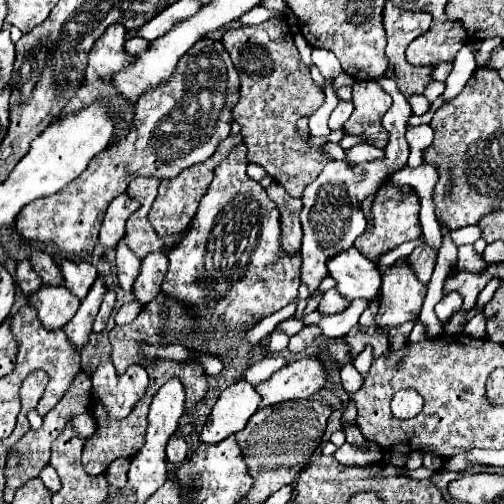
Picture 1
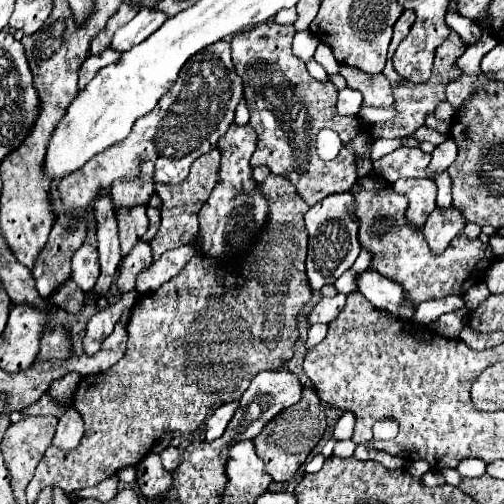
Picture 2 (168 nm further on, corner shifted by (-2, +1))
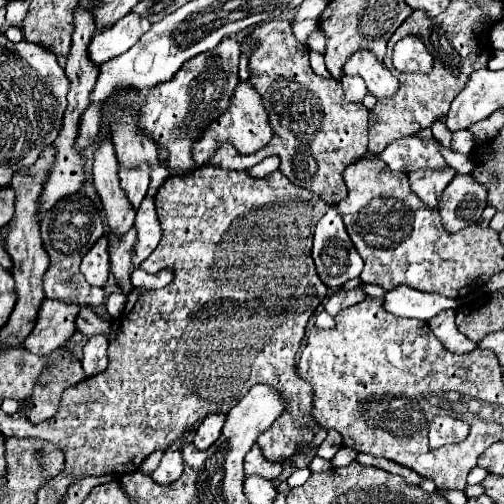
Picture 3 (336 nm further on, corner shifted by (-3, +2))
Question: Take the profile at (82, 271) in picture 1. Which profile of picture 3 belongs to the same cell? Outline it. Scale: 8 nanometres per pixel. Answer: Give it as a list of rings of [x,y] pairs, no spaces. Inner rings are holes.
[[[102,236],[102,240],[96,242],[96,246],[90,248],[90,252],[84,256],[80,264],[80,272],[84,274],[86,282],[92,286],[104,286],[110,274],[110,264],[108,264],[108,240]]]

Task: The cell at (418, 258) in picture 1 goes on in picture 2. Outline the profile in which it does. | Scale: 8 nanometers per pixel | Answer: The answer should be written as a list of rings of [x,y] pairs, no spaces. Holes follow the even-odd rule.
[[[435,209],[429,215],[429,219],[421,231],[423,231],[431,251],[435,255],[441,255],[447,249],[447,245],[451,243],[451,239],[457,237],[463,227],[465,227],[465,221],[463,221],[463,217],[459,217],[459,213],[455,213],[455,209],[447,209],[445,213]]]

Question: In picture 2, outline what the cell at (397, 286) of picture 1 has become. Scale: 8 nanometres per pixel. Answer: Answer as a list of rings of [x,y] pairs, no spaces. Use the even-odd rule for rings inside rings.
[[[377,173],[357,179],[357,185],[353,185],[351,191],[355,193],[355,211],[359,217],[359,241],[373,253],[369,267],[377,269],[387,279],[401,283],[407,299],[415,305],[431,299],[443,299],[447,295],[463,295],[471,285],[485,279],[485,269],[495,259],[487,243],[483,245],[479,239],[469,241],[461,235],[451,241],[443,255],[435,257],[421,229],[405,223],[403,213],[407,199],[393,193],[391,185],[385,183]]]

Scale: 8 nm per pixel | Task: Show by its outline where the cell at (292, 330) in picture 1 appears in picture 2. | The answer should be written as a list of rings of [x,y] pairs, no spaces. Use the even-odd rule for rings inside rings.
[[[337,293],[335,297],[323,297],[319,303],[315,303],[315,307],[311,309],[311,313],[307,315],[307,323],[315,325],[315,323],[331,323],[337,319],[337,315],[343,311],[345,307],[345,295]]]

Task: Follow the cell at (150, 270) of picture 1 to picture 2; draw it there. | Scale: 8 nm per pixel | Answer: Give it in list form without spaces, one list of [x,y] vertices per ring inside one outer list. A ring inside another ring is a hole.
[[[139,241],[139,245],[135,245],[135,249],[123,259],[121,267],[119,267],[119,279],[117,279],[117,287],[121,293],[129,293],[135,291],[135,283],[141,271],[149,269],[153,265],[153,253],[149,243]]]

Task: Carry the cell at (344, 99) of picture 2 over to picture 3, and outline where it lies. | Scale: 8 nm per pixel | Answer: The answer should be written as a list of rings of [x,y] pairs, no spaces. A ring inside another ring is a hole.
[[[344,76],[342,86],[344,86],[344,94],[348,96],[348,100],[362,102],[362,98],[366,94],[366,84],[360,76]]]

